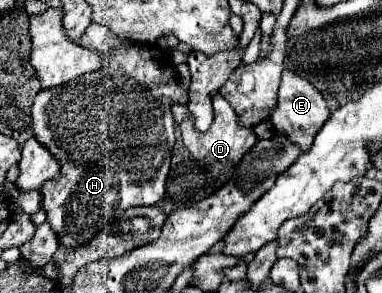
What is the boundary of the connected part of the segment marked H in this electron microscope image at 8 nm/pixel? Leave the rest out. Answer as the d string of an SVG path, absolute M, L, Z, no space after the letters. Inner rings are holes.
M92 23L78 40L84 48L98 50L104 56L102 68L76 82L58 86L56 90L38 92L32 104L32 130L34 136L60 160L60 172L44 182L42 208L48 214L48 224L56 232L62 246L82 246L104 222L112 222L132 206L152 206L164 198L162 172L164 160L170 160L174 148L174 118L170 108L174 104L188 104L188 90L178 84L176 66L170 52L142 44L128 42L106 26Z

